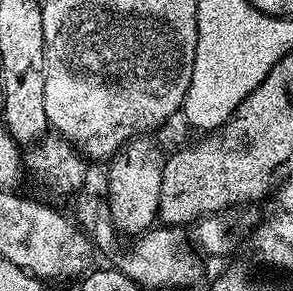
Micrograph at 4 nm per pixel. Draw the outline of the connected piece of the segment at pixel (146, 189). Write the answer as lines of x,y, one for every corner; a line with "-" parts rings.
152,137
133,138
113,155
109,166
109,220
118,235
136,236
154,229
158,221
159,192
163,184
166,155
152,142

